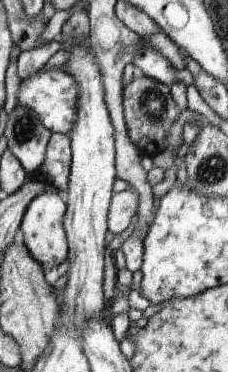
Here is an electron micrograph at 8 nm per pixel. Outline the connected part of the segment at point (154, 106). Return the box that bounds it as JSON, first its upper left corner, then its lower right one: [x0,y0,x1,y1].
[123,72,180,158]

